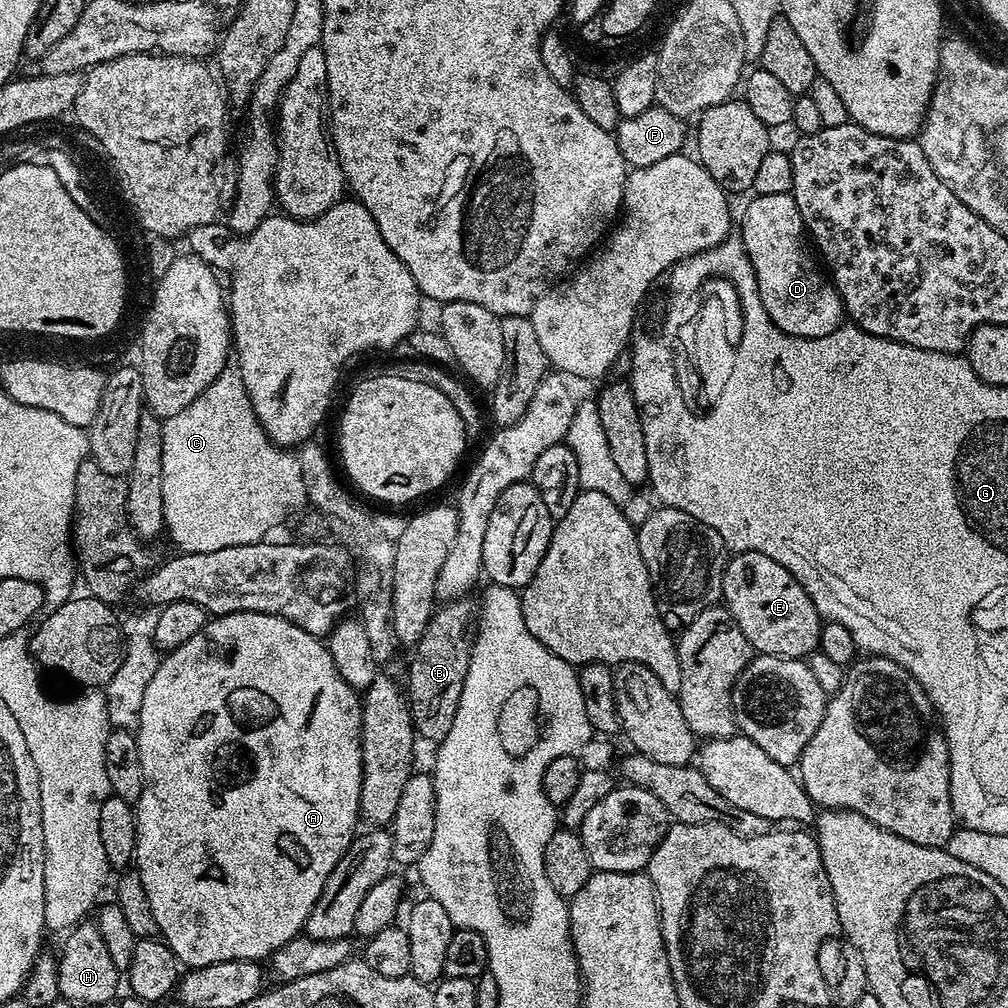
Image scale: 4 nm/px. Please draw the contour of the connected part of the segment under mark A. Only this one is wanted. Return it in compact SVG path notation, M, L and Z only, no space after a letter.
M235 612L234 614L226 614L225 616L209 619L208 623L202 626L202 630L198 630L198 634L194 634L194 638L190 638L190 642L182 642L182 646L171 649L161 659L160 665L154 673L154 678L151 679L150 686L147 687L146 694L143 695L140 721L134 729L136 741L138 742L138 754L142 758L142 778L144 779L142 794L136 799L134 805L136 813L134 868L135 871L140 873L142 886L146 886L146 895L150 898L150 910L154 910L154 922L158 922L160 936L164 943L170 946L170 950L176 955L176 959L180 961L185 969L205 968L211 964L230 962L231 960L255 960L260 962L265 958L271 957L272 953L282 946L286 946L286 942L290 942L295 936L301 935L304 932L304 924L314 910L314 902L318 902L318 898L326 886L326 878L330 878L334 866L338 866L342 854L346 854L346 850L350 847L358 832L356 823L361 823L362 820L360 814L360 795L362 794L361 707L362 700L358 695L357 689L351 688L342 678L342 674L338 674L338 666L334 666L334 658L330 658L327 643L321 637L294 626L294 622L290 622L286 618L271 616L270 614Z

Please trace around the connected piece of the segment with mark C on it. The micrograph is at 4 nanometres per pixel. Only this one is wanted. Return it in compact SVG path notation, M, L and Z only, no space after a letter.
M225 366L218 374L218 378L214 378L214 382L210 382L210 386L206 386L206 390L202 390L202 394L198 394L198 398L194 398L194 402L190 402L190 406L186 406L186 410L178 410L178 414L167 417L163 421L163 425L162 510L164 511L164 526L166 536L169 536L177 544L177 549L180 552L209 552L210 550L226 550L226 546L246 546L247 544L261 543L267 537L264 535L271 528L278 527L295 508L300 508L303 505L305 507L309 503L297 453L285 450L266 434L266 430L260 425L254 414L254 406L250 402L250 394L239 367Z

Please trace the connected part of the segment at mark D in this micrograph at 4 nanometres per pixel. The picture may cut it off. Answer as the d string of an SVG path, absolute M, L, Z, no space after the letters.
M766 194L753 195L751 199L744 208L744 217L738 220L738 239L744 244L756 275L760 301L772 324L790 336L804 336L807 340L838 330L846 320L844 300L810 251L810 240L794 198L791 194Z

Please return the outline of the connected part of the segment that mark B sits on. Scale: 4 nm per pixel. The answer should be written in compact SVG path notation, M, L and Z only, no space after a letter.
M461 598L441 605L433 613L422 638L412 650L414 654L408 668L406 695L411 707L412 726L423 741L442 741L453 726L466 670L469 669L470 631L476 618L475 607L469 602L469 599Z

